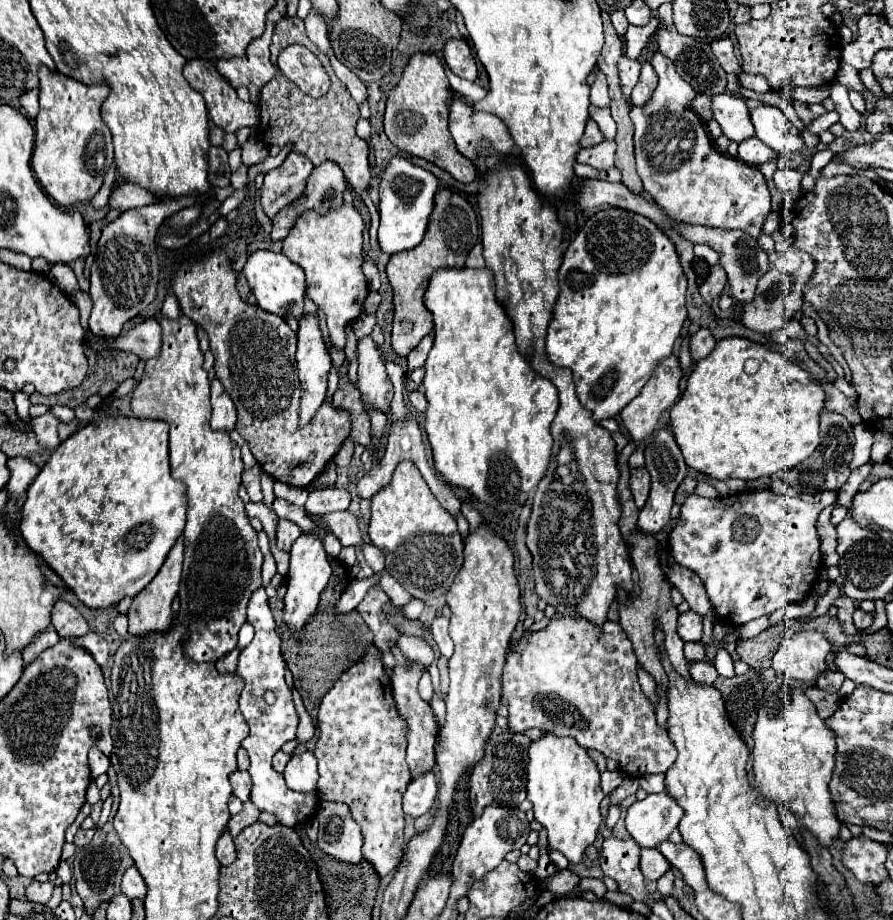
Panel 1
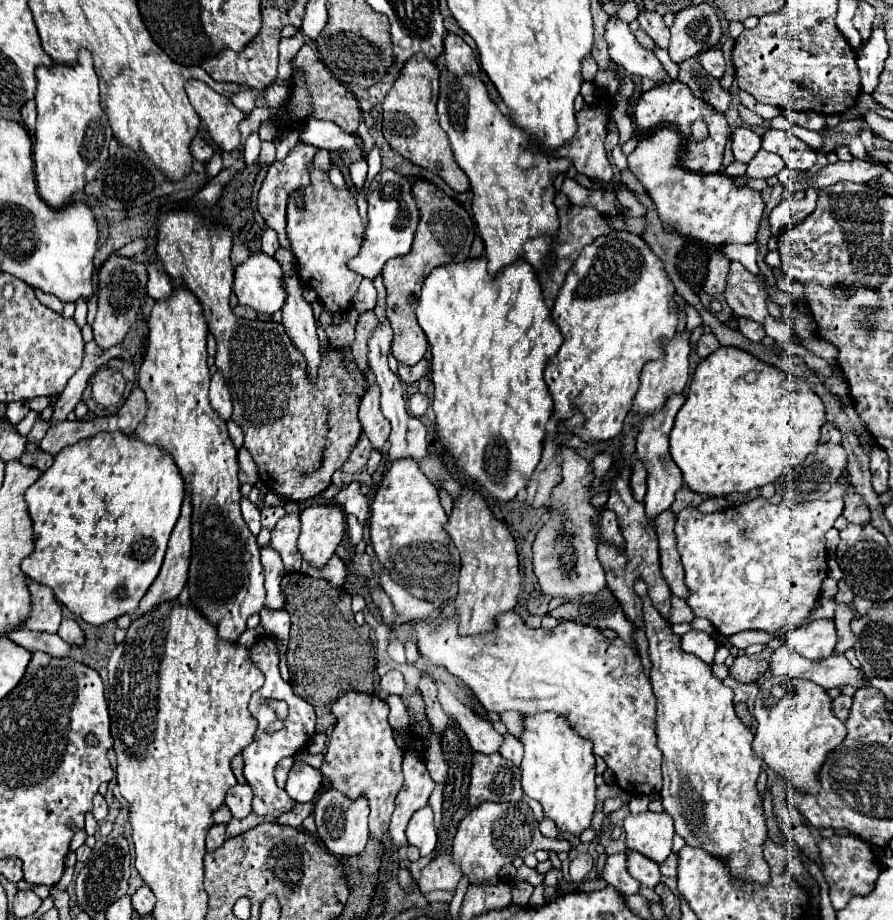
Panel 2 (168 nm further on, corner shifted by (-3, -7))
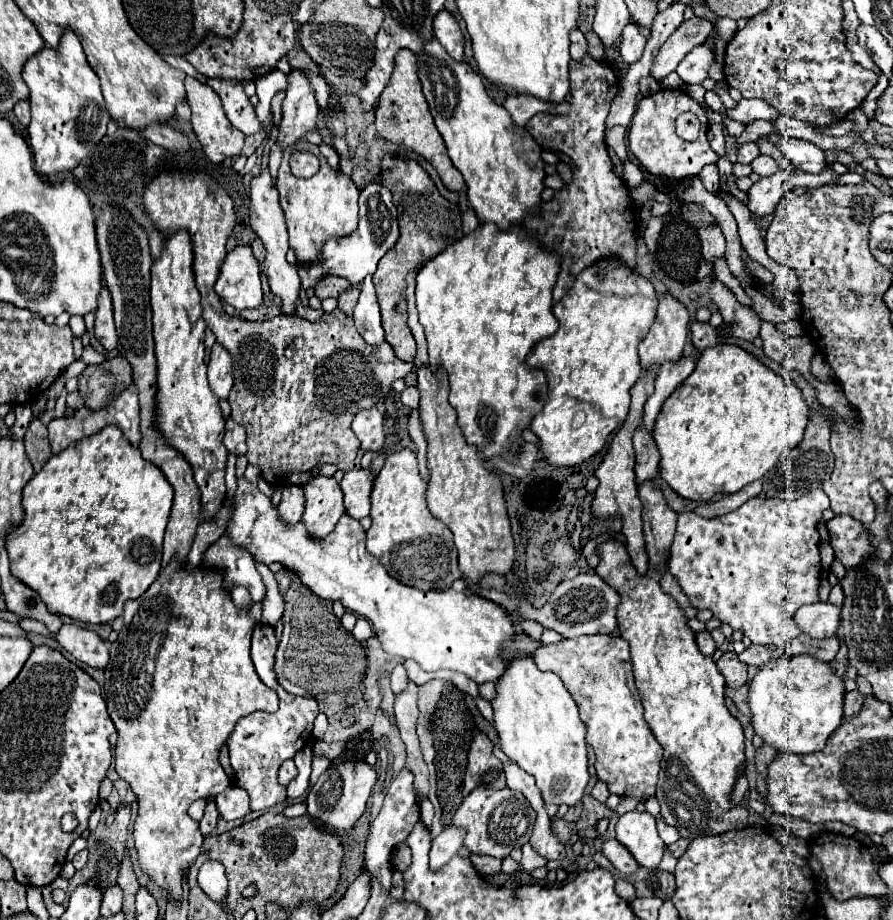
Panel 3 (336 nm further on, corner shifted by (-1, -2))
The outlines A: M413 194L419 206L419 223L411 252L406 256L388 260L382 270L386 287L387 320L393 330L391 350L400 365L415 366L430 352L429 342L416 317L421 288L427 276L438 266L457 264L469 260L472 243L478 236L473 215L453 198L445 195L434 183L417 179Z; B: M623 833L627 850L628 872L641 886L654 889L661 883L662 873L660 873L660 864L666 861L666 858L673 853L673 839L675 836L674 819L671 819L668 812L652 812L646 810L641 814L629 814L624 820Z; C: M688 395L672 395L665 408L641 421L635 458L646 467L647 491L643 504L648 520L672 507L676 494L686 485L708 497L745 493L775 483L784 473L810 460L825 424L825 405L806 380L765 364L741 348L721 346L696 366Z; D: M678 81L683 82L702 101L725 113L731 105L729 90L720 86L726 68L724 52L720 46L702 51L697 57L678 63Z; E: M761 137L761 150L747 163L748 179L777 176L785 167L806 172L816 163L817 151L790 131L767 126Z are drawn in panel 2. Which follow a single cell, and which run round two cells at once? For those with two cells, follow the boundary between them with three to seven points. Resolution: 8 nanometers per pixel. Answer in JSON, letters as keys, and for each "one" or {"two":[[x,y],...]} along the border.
{"A":"one","B":{"two":[[627,850],[634,849],[639,851],[659,864]]},"C":{"two":[[685,396],[683,404],[675,413],[668,436],[669,453],[678,466],[685,484]]},"D":{"two":[[697,57],[697,61],[711,75],[719,79]]},"E":{"two":[[761,149],[776,153],[785,166]]}}

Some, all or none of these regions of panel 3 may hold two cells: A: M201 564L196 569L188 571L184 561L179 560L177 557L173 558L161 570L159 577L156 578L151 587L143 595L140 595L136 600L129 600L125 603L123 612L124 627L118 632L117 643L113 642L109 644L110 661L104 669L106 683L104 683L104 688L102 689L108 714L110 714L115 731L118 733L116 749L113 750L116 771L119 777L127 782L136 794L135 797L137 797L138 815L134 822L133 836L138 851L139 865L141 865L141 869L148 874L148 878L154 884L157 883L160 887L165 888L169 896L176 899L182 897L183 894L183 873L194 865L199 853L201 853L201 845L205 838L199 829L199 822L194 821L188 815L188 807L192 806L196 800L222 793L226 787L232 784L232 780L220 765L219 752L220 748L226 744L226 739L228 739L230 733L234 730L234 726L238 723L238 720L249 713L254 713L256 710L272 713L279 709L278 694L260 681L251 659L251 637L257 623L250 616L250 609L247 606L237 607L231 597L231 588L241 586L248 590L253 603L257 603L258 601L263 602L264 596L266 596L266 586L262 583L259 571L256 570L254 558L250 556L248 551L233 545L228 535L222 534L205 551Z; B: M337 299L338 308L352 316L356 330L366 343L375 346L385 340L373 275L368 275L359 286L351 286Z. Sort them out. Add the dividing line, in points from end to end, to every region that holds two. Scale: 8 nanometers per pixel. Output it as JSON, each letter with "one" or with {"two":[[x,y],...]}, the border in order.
{"A":{"two":[[202,565],[209,568],[218,567],[223,574],[223,585],[230,590]]},"B":{"two":[[359,286],[360,292],[351,315]]}}

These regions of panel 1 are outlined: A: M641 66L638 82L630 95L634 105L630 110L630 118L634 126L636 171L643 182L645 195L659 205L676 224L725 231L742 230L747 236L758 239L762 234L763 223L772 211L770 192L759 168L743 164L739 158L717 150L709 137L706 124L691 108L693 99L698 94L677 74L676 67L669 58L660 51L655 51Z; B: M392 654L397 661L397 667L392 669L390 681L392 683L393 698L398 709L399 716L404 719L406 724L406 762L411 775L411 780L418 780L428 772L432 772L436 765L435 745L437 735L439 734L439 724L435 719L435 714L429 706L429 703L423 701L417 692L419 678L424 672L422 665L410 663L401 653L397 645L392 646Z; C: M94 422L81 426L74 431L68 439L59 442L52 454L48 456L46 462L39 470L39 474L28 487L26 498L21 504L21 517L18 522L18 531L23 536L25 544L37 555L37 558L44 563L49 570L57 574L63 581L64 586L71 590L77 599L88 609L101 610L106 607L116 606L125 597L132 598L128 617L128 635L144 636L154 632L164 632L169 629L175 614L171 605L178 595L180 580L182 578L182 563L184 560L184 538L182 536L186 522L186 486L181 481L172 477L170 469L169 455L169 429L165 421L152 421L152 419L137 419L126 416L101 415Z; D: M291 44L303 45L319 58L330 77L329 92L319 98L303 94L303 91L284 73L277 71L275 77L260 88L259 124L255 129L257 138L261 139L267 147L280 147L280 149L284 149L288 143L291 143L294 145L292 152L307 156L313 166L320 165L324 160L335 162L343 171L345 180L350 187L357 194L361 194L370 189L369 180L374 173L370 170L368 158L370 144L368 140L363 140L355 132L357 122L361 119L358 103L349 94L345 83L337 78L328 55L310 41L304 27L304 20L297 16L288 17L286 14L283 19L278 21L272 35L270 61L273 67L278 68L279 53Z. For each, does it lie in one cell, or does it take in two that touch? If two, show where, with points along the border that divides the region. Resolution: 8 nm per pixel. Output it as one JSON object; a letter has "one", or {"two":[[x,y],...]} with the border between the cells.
{"A":{"two":[[648,61],[654,70],[657,83],[650,99],[640,106],[634,106]]},"B":"one","C":{"two":[[181,536],[174,541],[162,565],[150,582],[132,598]]},"D":"one"}

